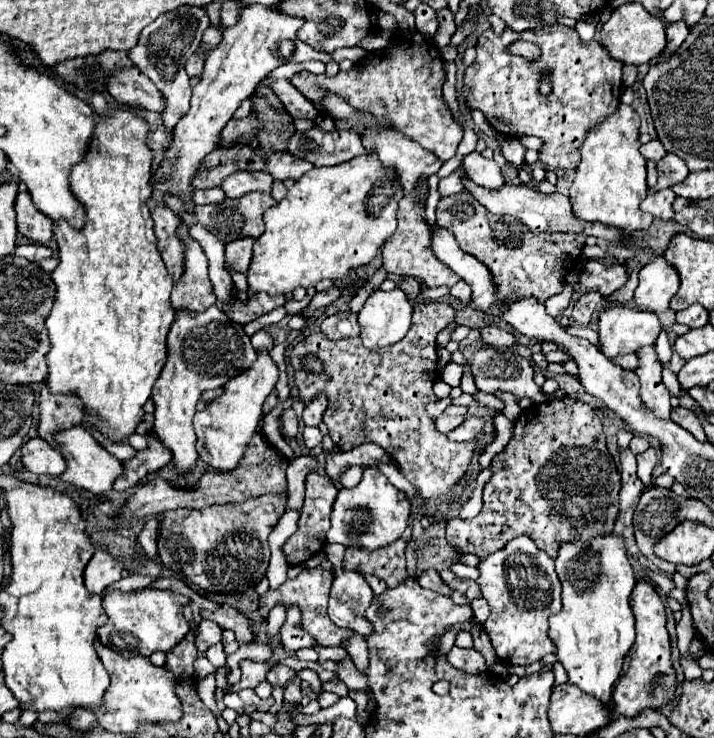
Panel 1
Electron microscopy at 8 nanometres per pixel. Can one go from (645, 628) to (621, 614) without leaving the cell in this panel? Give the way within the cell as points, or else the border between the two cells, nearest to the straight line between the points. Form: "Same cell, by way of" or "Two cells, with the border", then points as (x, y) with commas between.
Two cells, with the border (612, 701), (612, 692), (618, 678), (621, 676), (624, 658), (634, 645), (636, 639), (635, 616), (630, 606), (629, 597), (638, 579)

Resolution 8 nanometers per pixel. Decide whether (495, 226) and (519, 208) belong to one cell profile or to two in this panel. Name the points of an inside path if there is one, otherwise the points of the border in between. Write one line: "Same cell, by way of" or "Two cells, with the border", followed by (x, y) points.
Two cells, with the border (465, 189), (478, 200), (479, 205), (484, 206), (492, 214), (518, 219), (532, 232), (580, 233), (585, 234), (585, 237)

